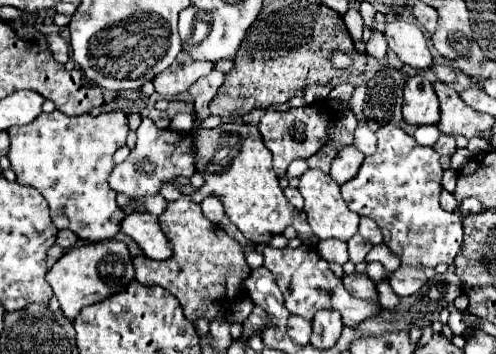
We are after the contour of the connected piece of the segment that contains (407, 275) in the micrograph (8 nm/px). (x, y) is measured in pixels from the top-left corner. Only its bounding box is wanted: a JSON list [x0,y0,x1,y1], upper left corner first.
[389,268,427,296]

